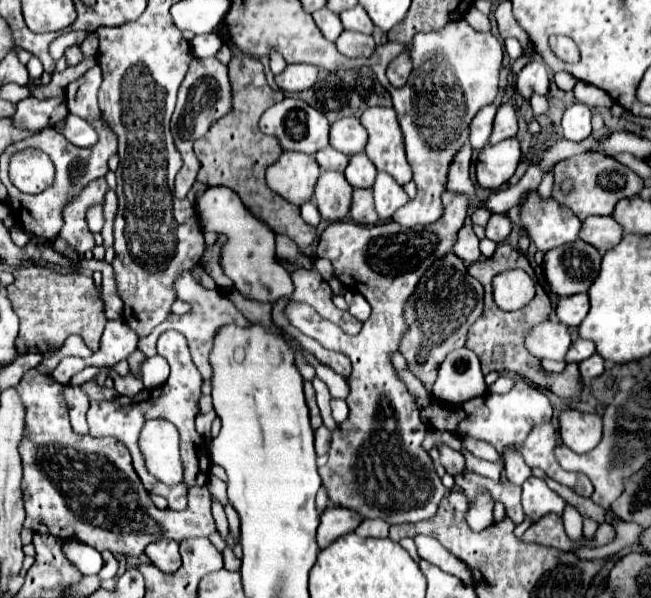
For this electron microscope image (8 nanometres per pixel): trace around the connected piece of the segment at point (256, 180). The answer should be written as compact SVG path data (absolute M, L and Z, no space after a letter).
M239 52L233 54L229 62L229 78L233 86L233 112L217 120L205 136L195 142L195 154L201 162L201 170L197 174L197 182L205 186L227 186L235 190L243 204L263 220L275 234L289 236L301 250L307 248L315 240L315 228L303 222L299 216L299 206L287 202L279 194L275 194L265 182L265 170L279 158L283 152L275 138L267 138L259 130L261 114L273 106L275 102L283 100L283 92L275 92L263 74L263 64L257 58L243 56Z

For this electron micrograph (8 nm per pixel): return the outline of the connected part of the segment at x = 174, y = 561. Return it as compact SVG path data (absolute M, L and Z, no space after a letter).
M161 538L159 542L151 542L151 546L147 546L145 554L151 560L151 564L157 566L161 572L171 574L181 566L179 544L171 542L167 538Z

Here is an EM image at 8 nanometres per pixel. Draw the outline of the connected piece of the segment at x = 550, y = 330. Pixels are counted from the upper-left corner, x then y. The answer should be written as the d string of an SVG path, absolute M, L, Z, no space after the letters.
M557 320L541 322L539 326L531 328L525 336L525 348L535 358L549 358L549 360L565 360L565 354L571 346L571 336L567 326Z

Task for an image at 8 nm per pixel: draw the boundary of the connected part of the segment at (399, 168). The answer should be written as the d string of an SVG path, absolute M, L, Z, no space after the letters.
M367 108L361 116L361 124L369 132L365 154L371 158L377 170L391 174L401 186L411 180L411 168L405 158L403 134L393 108Z

